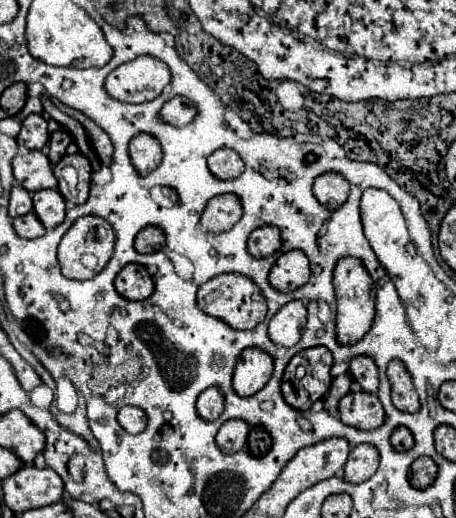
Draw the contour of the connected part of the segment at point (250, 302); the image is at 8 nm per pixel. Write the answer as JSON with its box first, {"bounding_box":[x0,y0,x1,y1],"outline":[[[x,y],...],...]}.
{"bounding_box":[196,274,268,330],"outline":[[[220,274],[208,280],[198,288],[196,302],[204,314],[226,322],[234,330],[252,330],[266,318],[266,310],[268,310],[260,288],[250,278],[240,274]]]}

